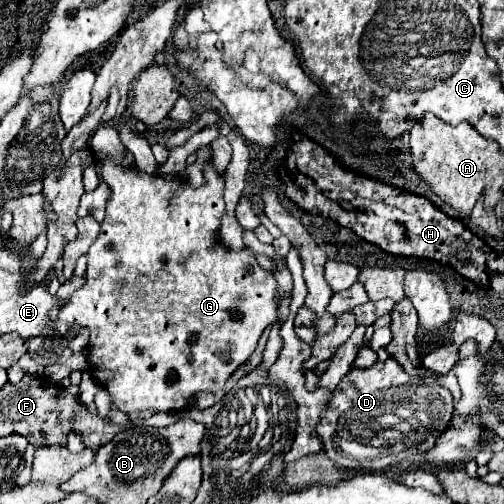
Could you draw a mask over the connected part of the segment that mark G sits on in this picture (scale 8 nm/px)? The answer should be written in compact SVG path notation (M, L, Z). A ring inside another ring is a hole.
M108 154L100 156L100 176L102 180L110 186L110 200L106 206L106 218L100 224L100 234L94 240L94 244L90 246L86 258L88 258L88 266L86 266L86 276L84 276L84 286L80 286L72 298L68 300L66 306L60 308L58 312L58 320L66 322L70 326L82 326L90 330L90 346L88 346L88 358L90 358L90 374L96 378L96 382L100 382L102 388L108 390L108 394L112 396L114 404L122 410L122 412L136 412L136 410L158 410L158 412L174 412L174 410L184 410L192 404L194 396L198 392L216 392L224 386L224 382L228 380L228 376L242 366L254 352L262 332L266 326L274 324L278 314L278 298L276 298L276 278L270 270L264 270L256 258L254 252L244 246L240 250L234 248L226 248L220 242L220 224L222 218L226 214L226 206L222 200L222 192L224 192L224 180L222 176L212 170L212 160L208 160L204 164L204 184L198 188L186 186L186 182L182 178L174 178L174 180L166 180L160 174L152 176L146 174L142 170L138 170L136 166L120 166L116 164L116 160Z

